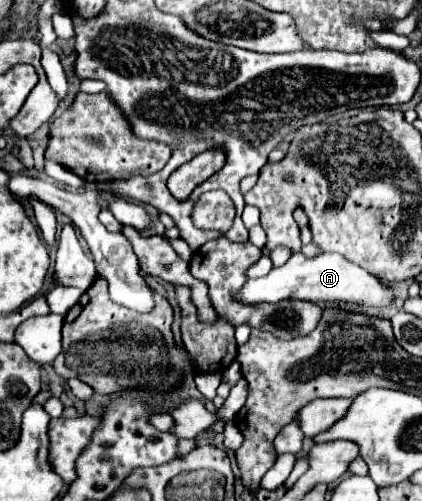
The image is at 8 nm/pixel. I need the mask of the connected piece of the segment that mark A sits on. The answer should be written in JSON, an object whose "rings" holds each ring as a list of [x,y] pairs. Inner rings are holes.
{"rings":[[[302,251],[290,253],[290,259],[282,265],[272,269],[266,277],[248,279],[240,293],[234,299],[254,305],[254,303],[278,303],[282,299],[302,299],[302,301],[334,301],[334,303],[362,303],[372,307],[386,307],[392,301],[392,293],[380,285],[380,279],[370,275],[366,269],[356,267],[348,259],[336,253],[320,253],[316,257],[306,257]]]}

